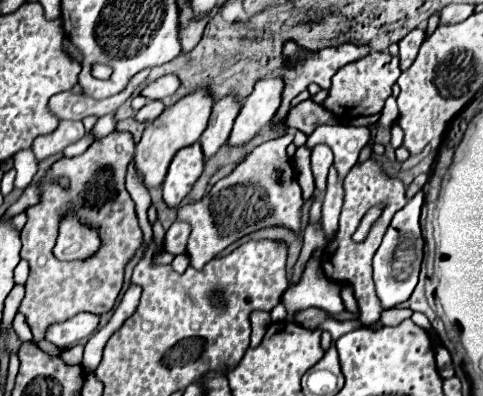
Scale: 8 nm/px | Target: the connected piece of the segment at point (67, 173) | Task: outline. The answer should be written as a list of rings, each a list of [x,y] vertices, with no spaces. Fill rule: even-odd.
[[[114,130],[108,136],[94,140],[84,154],[54,162],[38,182],[40,202],[26,208],[28,222],[20,232],[20,256],[30,262],[30,278],[26,282],[24,300],[18,308],[32,328],[34,342],[44,340],[46,330],[52,324],[70,320],[78,312],[104,314],[114,306],[122,290],[124,266],[142,244],[136,206],[124,188],[126,168],[132,162],[134,146],[134,136],[130,132]],[[62,178],[68,180],[68,188],[60,186]],[[76,180],[84,180],[84,186],[78,186]],[[66,216],[76,216],[80,224],[98,230],[100,248],[90,258],[60,262],[52,254],[60,220]]]

